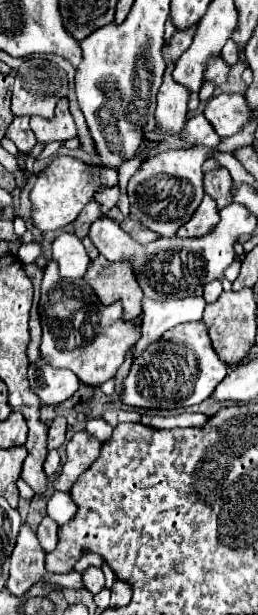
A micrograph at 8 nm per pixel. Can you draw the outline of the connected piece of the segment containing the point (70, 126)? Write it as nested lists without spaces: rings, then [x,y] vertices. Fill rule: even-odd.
[[[58,99],[56,105],[56,115],[52,121],[40,119],[40,117],[32,117],[30,119],[30,129],[36,135],[38,143],[52,143],[52,141],[66,141],[76,137],[76,125],[72,121],[72,115],[68,111],[68,99]]]

